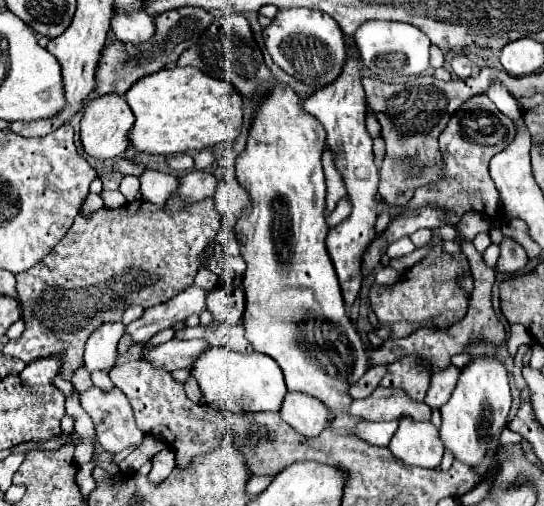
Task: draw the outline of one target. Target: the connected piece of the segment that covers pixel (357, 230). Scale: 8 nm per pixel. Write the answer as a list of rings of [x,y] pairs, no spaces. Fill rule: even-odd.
[[[347,52],[345,66],[339,74],[339,78],[323,88],[317,88],[305,102],[303,108],[313,114],[323,128],[327,130],[327,146],[335,152],[335,166],[341,170],[349,200],[353,204],[353,212],[349,220],[341,222],[327,234],[327,252],[331,256],[331,262],[335,266],[335,272],[339,276],[341,292],[345,306],[351,306],[359,294],[361,288],[361,272],[359,272],[359,260],[363,258],[367,246],[375,238],[375,220],[377,220],[377,184],[379,184],[379,170],[373,162],[373,140],[365,128],[365,90],[363,90],[363,62],[359,54]]]

